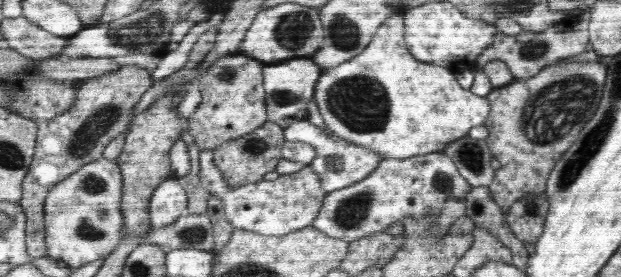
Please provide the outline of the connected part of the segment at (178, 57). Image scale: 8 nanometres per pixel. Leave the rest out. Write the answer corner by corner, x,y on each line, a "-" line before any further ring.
196,24
188,35
178,43
178,48
173,51
163,52
162,61
155,70
152,70
151,78
154,81
164,80
164,78
178,72
179,70
190,66
188,56
190,56
190,50
197,43
200,38
200,26

